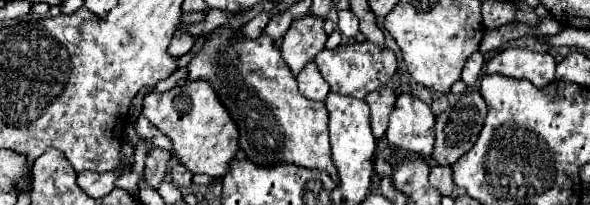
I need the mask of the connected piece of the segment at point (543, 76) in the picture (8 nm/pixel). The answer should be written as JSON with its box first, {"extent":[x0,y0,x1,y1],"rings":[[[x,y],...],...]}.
{"extent":[486,48,556,88],"rings":[[[506,48],[486,62],[486,74],[524,78],[540,88],[554,80],[554,68],[556,62],[550,54],[540,54],[522,48]]]}

